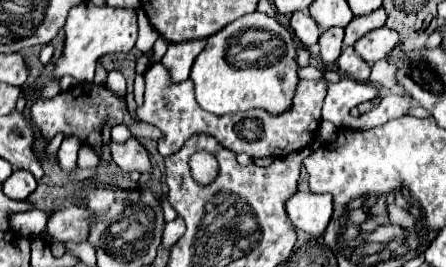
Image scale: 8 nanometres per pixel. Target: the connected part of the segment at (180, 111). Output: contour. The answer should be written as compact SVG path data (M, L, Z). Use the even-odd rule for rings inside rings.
M157 62L145 72L145 100L141 106L137 106L137 118L153 124L163 130L165 138L159 140L159 152L161 156L171 156L181 150L181 146L195 134L207 134L213 136L223 148L239 154L247 154L251 158L283 158L291 152L299 152L305 146L309 146L315 138L317 126L321 122L321 106L325 98L327 86L323 82L311 82L301 80L297 94L295 94L295 108L287 114L269 116L259 110L247 112L247 114L225 114L215 116L207 114L203 108L199 108L193 94L193 80L173 82L169 70Z

